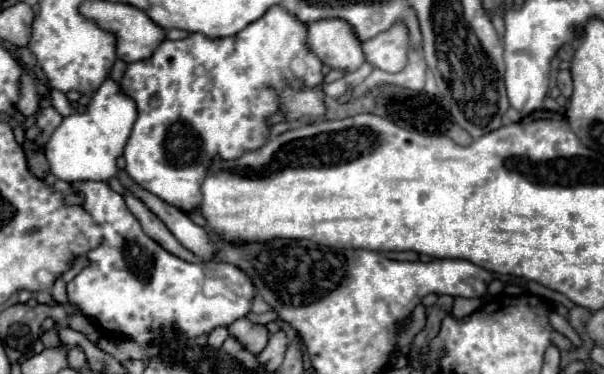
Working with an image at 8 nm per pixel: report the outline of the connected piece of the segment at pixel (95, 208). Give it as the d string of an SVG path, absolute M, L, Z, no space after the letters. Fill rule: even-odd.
M77 182L71 184L71 190L85 196L83 208L95 222L107 222L115 230L115 236L105 238L99 248L87 254L91 264L67 284L69 302L97 320L105 332L113 332L113 336L123 334L137 344L147 344L163 326L181 328L187 338L197 338L217 326L229 326L237 318L247 316L255 286L241 268L223 264L221 260L185 262L169 254L143 232L141 224L127 210L123 196L113 192L105 182ZM217 276L223 276L223 282L217 282ZM207 278L215 278L219 294L207 292Z

